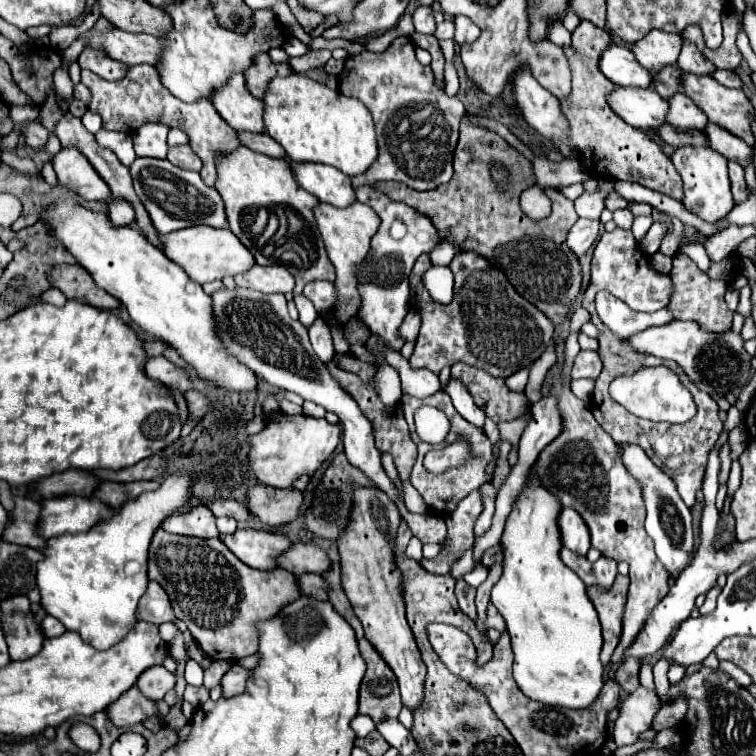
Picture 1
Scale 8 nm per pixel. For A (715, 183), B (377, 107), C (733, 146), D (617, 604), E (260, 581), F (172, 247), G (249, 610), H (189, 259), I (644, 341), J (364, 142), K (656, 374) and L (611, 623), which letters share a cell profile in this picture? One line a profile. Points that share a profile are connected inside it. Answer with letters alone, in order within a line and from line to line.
A
B
C
D L
E G
F H
I
J
K

